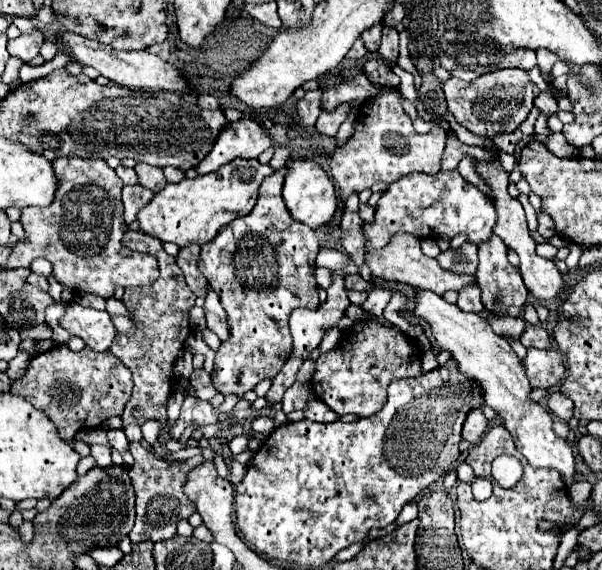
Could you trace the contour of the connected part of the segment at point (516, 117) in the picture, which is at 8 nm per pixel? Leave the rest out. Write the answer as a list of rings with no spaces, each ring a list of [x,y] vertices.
[[[499,69],[467,83],[451,77],[443,83],[443,93],[449,111],[459,125],[481,137],[495,137],[501,133],[513,133],[531,113],[533,101],[539,95],[539,87],[529,79],[527,71]]]

